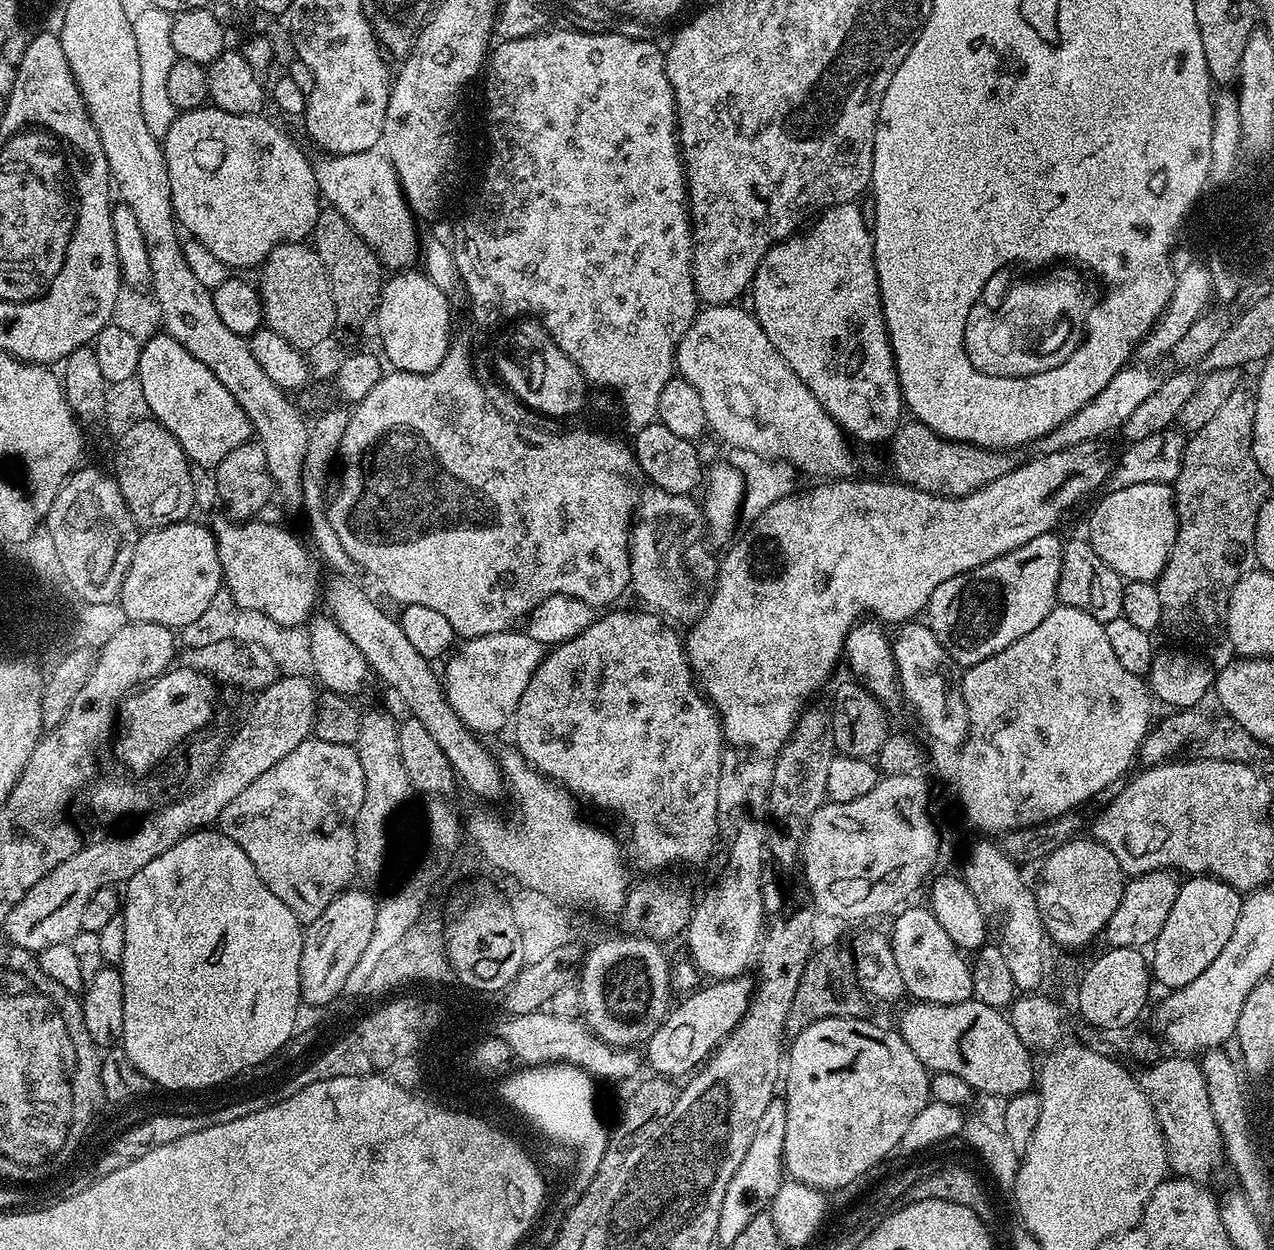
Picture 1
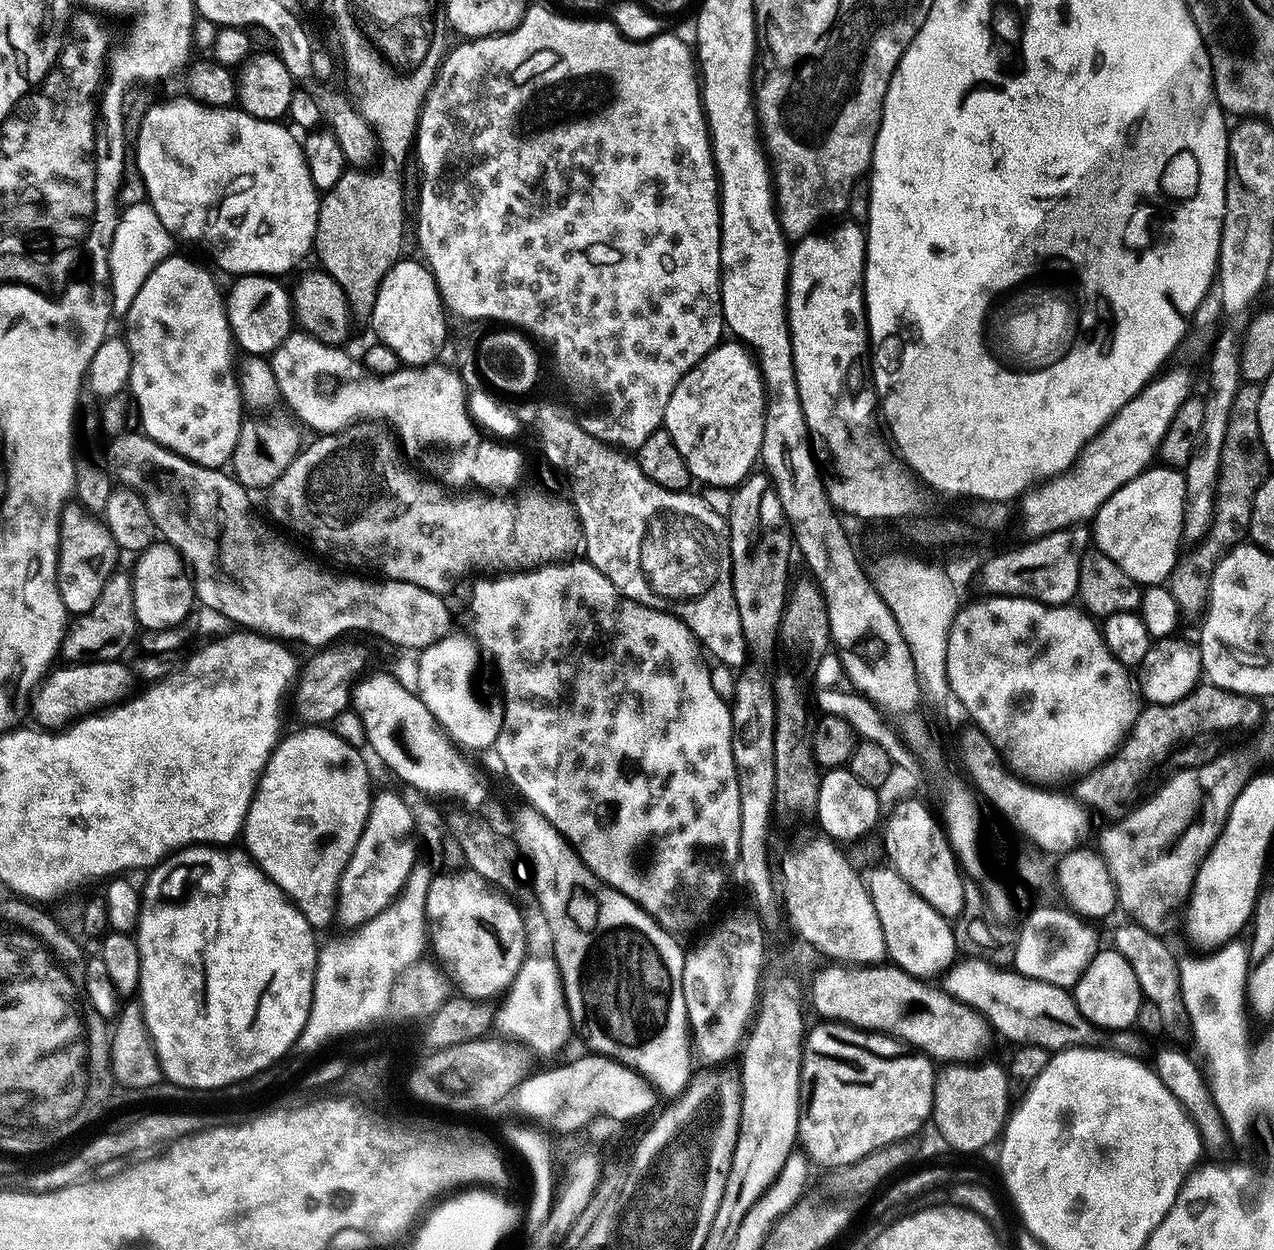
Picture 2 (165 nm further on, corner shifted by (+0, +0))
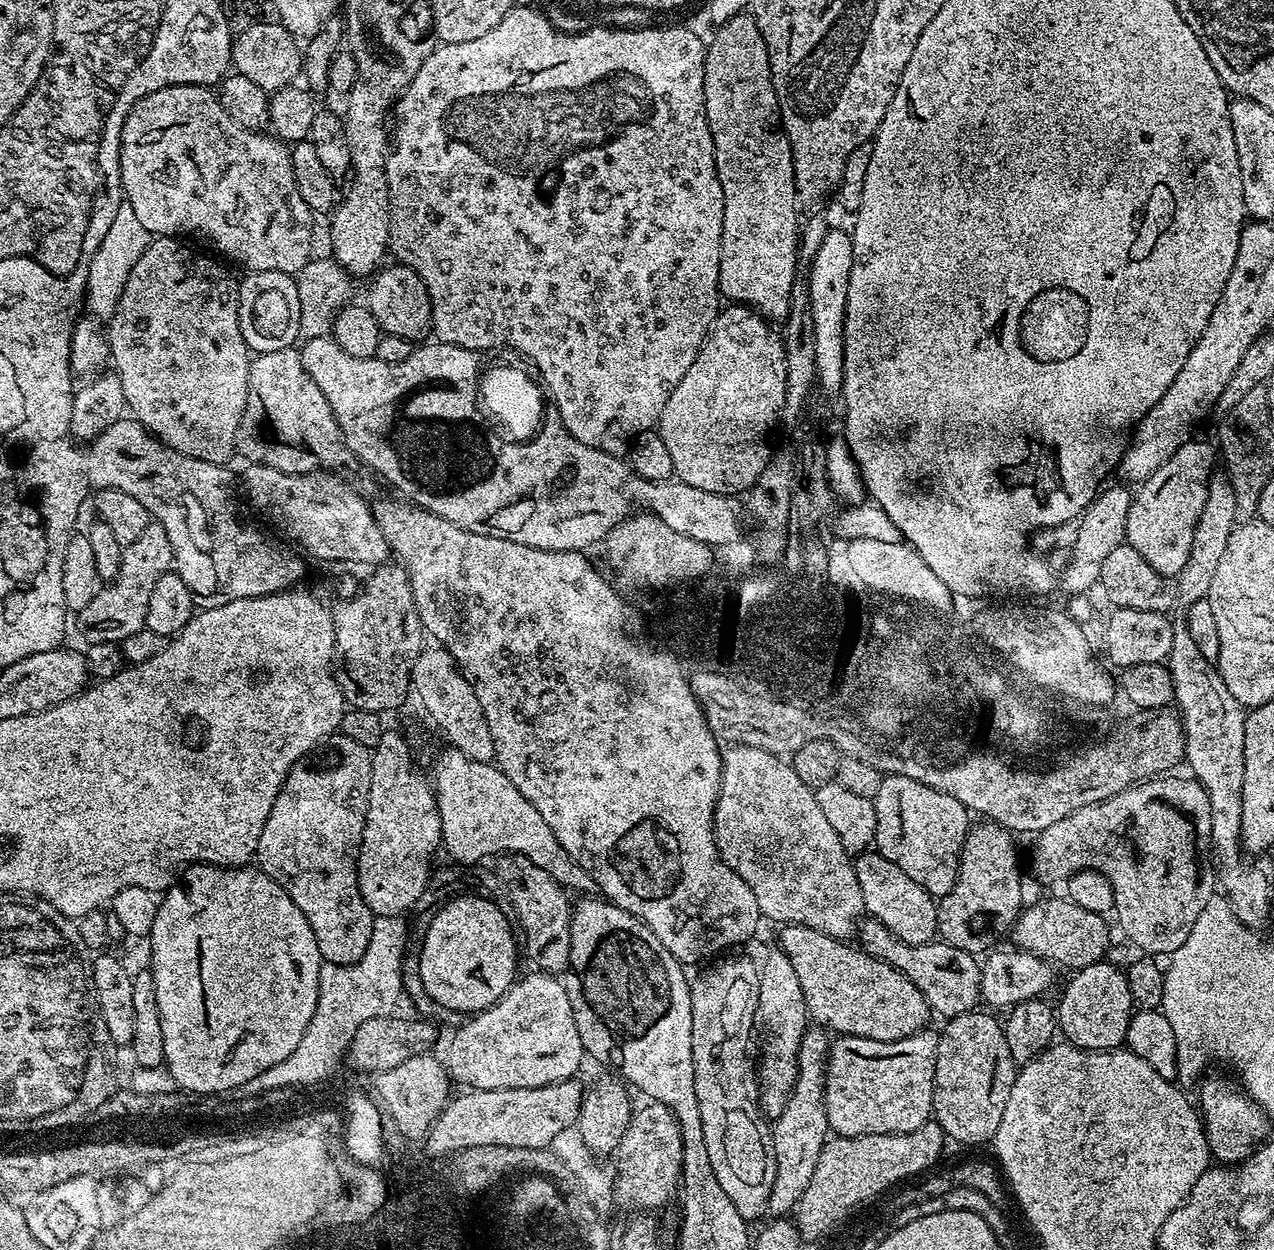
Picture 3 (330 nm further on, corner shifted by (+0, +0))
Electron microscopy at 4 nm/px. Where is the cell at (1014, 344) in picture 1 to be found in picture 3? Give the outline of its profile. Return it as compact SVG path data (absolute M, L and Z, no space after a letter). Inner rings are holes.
M1048 288L1026 306L1020 319L1020 342L1035 360L1059 362L1076 356L1088 337L1088 307L1068 288Z

